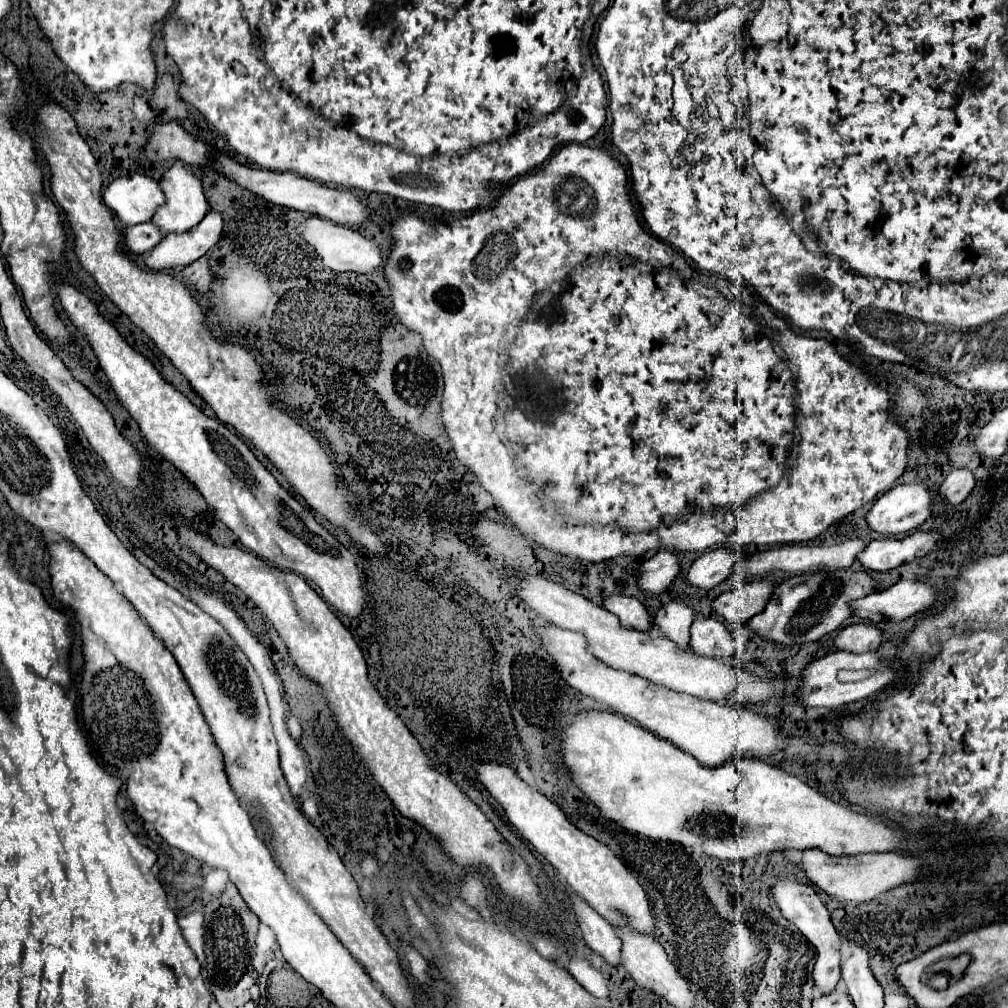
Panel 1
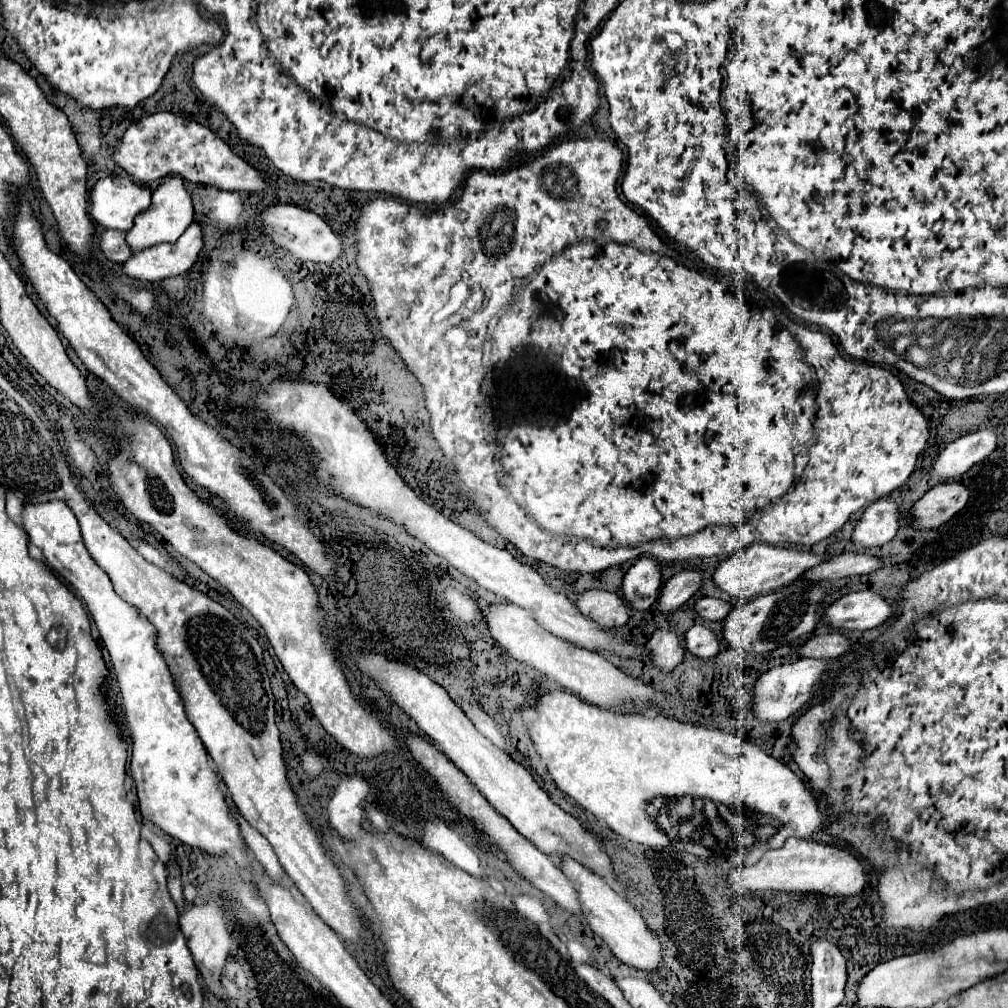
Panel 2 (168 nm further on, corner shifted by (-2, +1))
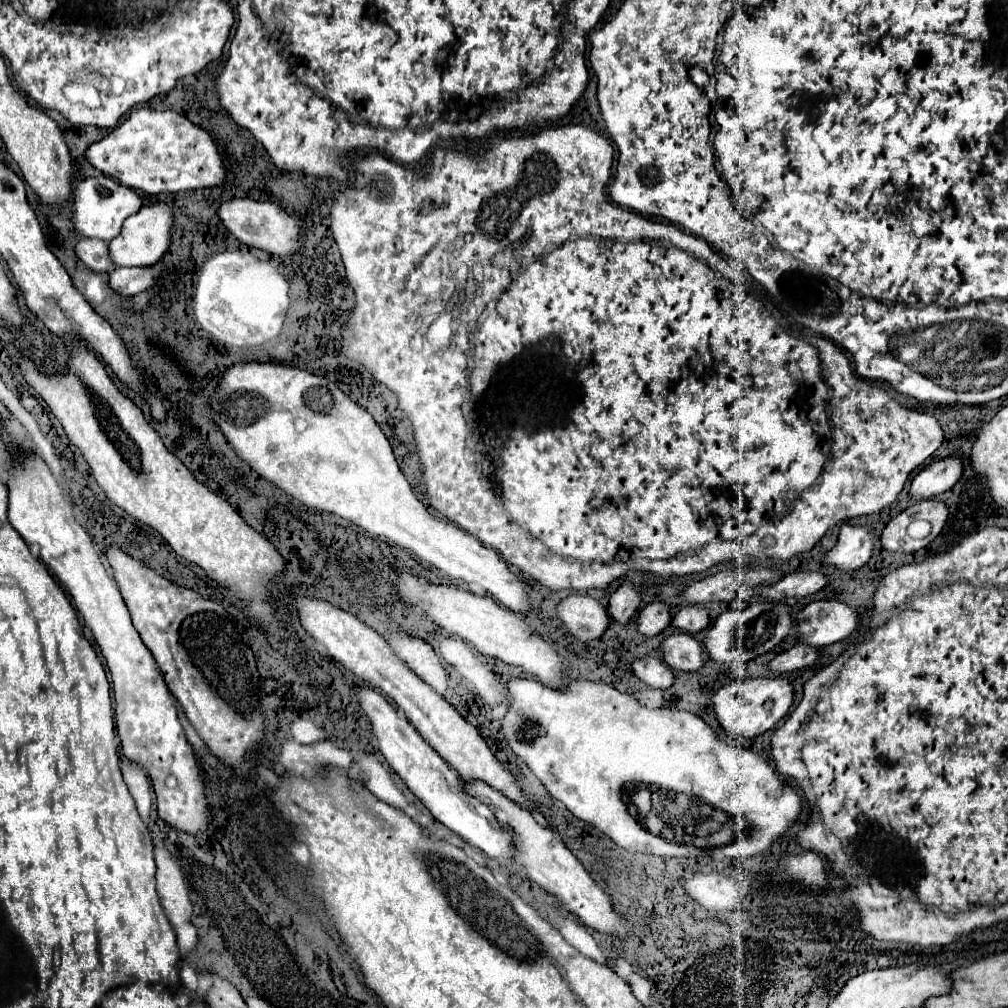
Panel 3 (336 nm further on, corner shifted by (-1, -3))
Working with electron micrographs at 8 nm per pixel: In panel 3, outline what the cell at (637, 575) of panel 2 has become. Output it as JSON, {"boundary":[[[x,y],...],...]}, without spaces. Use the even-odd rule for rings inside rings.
{"boundary":[[[623,583],[611,597],[609,597],[609,607],[607,607],[607,615],[611,617],[611,621],[617,621],[621,625],[625,625],[637,611],[639,607],[639,593],[633,589],[631,583]]]}

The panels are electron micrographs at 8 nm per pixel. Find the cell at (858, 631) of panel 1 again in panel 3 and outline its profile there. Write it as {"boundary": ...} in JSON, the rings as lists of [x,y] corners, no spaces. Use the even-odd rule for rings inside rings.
{"boundary":[[[795,645],[789,651],[779,653],[771,663],[769,663],[769,671],[773,675],[785,675],[785,673],[793,673],[799,671],[803,667],[809,667],[817,661],[819,657],[819,649],[809,647],[809,645]]]}

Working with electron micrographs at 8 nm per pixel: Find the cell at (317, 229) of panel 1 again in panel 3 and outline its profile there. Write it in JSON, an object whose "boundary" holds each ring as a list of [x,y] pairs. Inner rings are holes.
{"boundary":[[[229,199],[217,209],[217,217],[241,243],[257,247],[275,255],[291,255],[301,249],[299,245],[299,221],[297,217],[287,215],[275,203],[257,203],[253,199]]]}

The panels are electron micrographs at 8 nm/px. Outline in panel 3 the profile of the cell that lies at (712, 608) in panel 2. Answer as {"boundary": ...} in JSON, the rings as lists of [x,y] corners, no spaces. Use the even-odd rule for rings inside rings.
{"boundary":[[[687,605],[673,615],[671,625],[685,633],[697,633],[709,627],[709,613],[701,605]]]}

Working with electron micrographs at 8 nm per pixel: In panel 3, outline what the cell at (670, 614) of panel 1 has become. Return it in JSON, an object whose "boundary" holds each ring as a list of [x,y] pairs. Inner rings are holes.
{"boundary":[[[645,657],[645,659],[633,661],[633,673],[645,685],[661,689],[661,691],[669,689],[673,685],[673,681],[675,681],[671,669],[663,661],[659,661],[655,657]]]}

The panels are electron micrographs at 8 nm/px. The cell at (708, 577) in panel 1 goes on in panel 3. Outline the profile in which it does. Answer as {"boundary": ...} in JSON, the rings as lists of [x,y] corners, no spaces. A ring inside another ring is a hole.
{"boundary":[[[649,603],[637,617],[637,631],[645,637],[659,635],[665,627],[669,627],[671,615],[665,603]]]}

